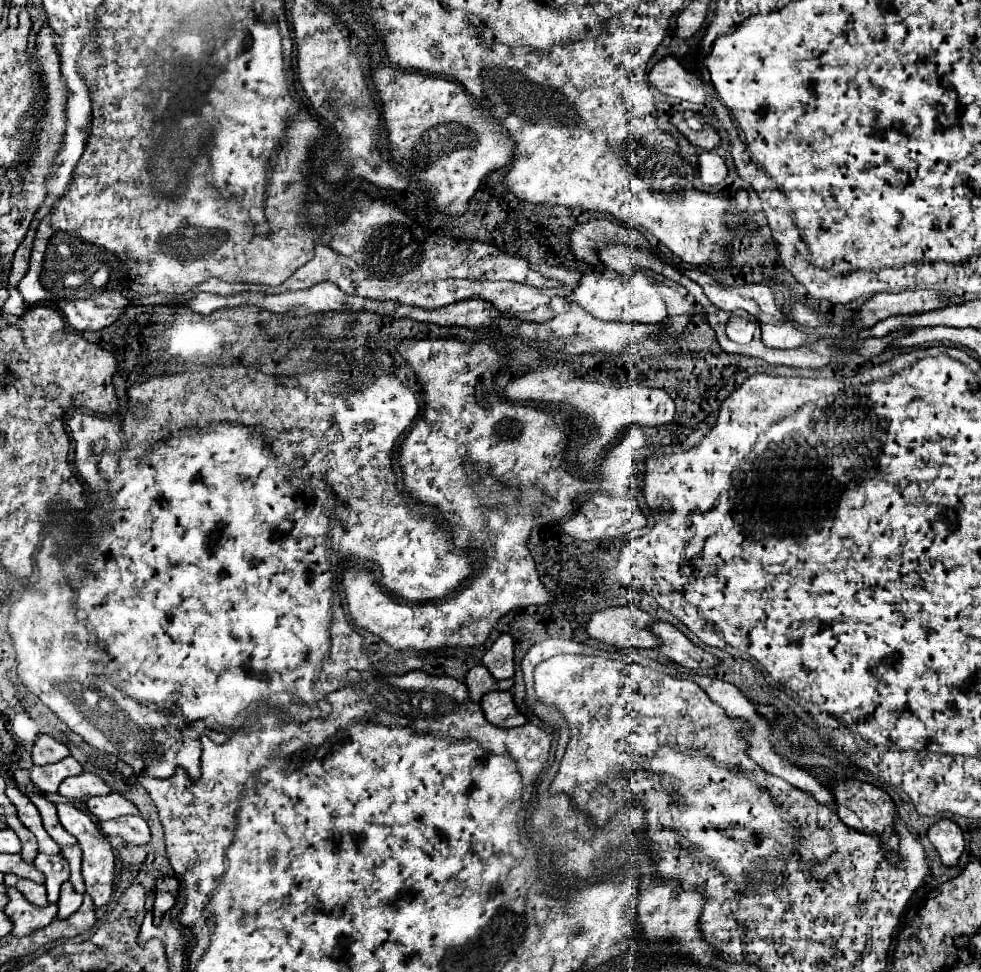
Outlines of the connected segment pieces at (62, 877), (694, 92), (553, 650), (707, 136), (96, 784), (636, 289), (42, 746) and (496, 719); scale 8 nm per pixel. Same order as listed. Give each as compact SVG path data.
M38 854L34 860L36 870L40 870L46 876L46 890L48 890L48 900L50 902L58 902L58 894L60 894L60 886L70 878L70 868L68 862L64 860L62 854Z
M666 56L652 68L650 84L656 86L662 94L676 96L692 104L704 104L706 100L704 82L672 56Z
M548 638L544 642L534 644L522 660L522 672L524 672L526 684L534 684L532 672L536 668L536 664L540 664L542 660L552 658L556 654L572 654L572 652L584 652L584 646L576 644L572 640L564 640L564 638Z
M674 116L672 124L680 130L680 134L684 134L690 144L704 148L704 150L714 150L720 146L720 134L706 122L700 120L686 120L682 116Z
M84 772L80 776L66 778L60 784L60 790L58 792L62 796L66 796L66 798L84 800L84 798L90 798L90 796L106 796L110 792L110 788L104 784L104 780L100 776L90 774L90 772Z
M636 272L632 278L636 280L608 280L598 274L582 274L578 288L572 292L574 302L586 308L592 316L600 320L622 320L622 322L644 322L644 324L656 324L668 316L666 304L662 296L656 292L652 280L644 272Z
M46 734L38 736L38 740L36 740L34 748L32 748L32 762L40 764L40 766L54 764L54 762L58 762L58 760L62 760L66 756L70 756L68 748L64 744L60 744L60 742L56 742L52 736L46 736Z
M502 690L490 692L488 696L482 698L480 706L484 710L486 720L496 726L512 728L512 726L522 726L528 722L526 716L522 712L518 712L512 692L502 692Z

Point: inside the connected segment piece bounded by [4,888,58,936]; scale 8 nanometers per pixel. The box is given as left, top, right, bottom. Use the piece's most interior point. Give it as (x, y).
(26, 918)

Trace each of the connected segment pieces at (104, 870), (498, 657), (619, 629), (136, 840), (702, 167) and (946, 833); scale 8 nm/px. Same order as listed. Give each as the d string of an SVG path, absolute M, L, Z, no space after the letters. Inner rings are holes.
M58 804L58 816L60 816L60 822L62 826L78 840L82 852L84 852L84 858L82 858L82 876L84 876L84 882L86 882L86 892L92 896L94 904L96 906L104 906L108 900L110 900L110 894L112 894L112 882L114 882L114 852L112 852L112 846L108 844L106 836L98 830L98 826L92 822L92 818L74 808L72 804Z
M502 634L482 658L484 666L496 680L514 676L514 640L510 634Z
M636 606L606 608L592 616L588 634L620 648L658 648L660 638L648 632L648 622L654 622L654 616Z
M120 816L100 824L106 836L120 836L124 842L144 846L150 842L150 828L142 816Z
M702 152L698 160L700 180L708 186L716 186L726 178L726 164L716 152Z
M940 820L928 830L928 840L938 850L944 866L958 866L964 852L964 836L958 824L952 820Z

